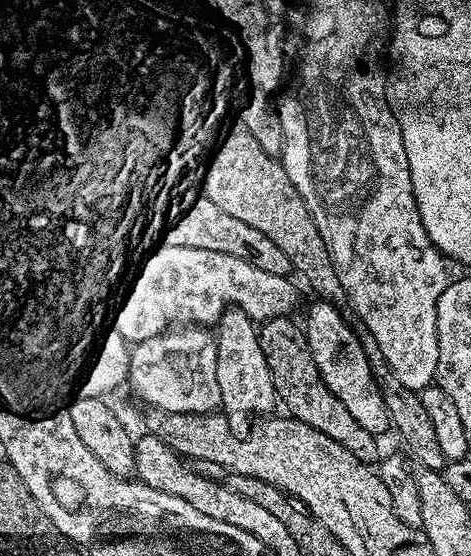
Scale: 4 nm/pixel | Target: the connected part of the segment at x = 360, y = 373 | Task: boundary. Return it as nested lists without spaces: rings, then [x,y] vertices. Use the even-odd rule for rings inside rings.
[[[317,298],[314,301],[305,320],[303,319],[303,327],[307,346],[311,346],[311,358],[315,358],[315,366],[319,366],[319,374],[323,378],[323,382],[327,382],[327,388],[331,390],[331,394],[335,394],[335,398],[339,398],[339,402],[343,402],[343,406],[347,406],[348,412],[354,416],[355,422],[359,422],[359,426],[363,426],[363,430],[367,430],[376,437],[380,437],[381,432],[388,433],[391,425],[387,406],[383,406],[383,394],[371,374],[367,354],[359,342],[359,338],[353,332],[353,327],[349,325],[346,313],[341,313],[342,309],[338,305],[331,304],[327,300]]]

